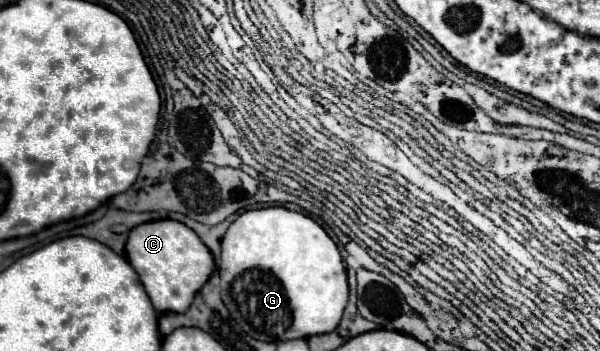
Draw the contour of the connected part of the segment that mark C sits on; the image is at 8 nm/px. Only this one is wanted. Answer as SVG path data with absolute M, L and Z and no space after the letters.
M172 219L150 221L134 227L126 241L126 257L140 275L140 281L158 313L186 311L194 295L214 271L214 259L210 249L190 227Z

